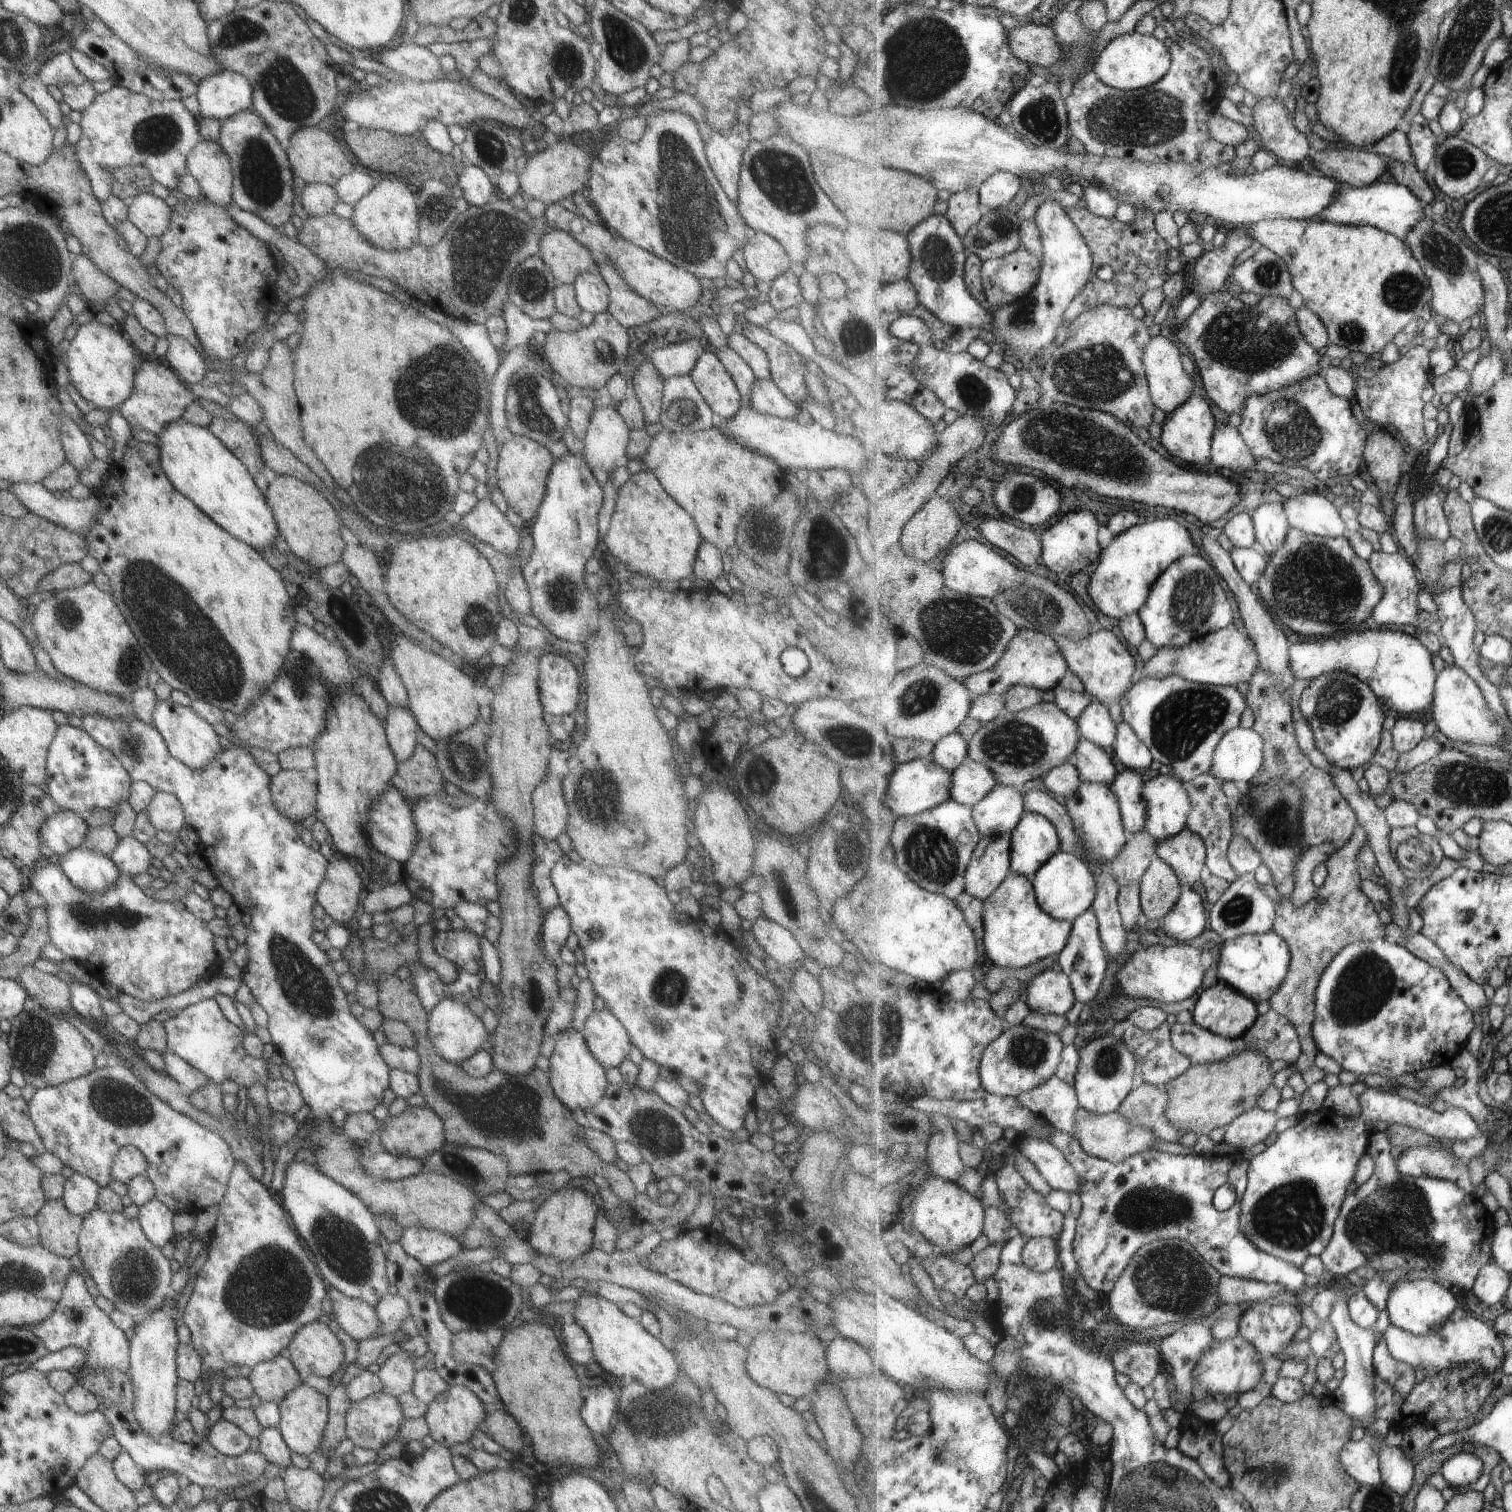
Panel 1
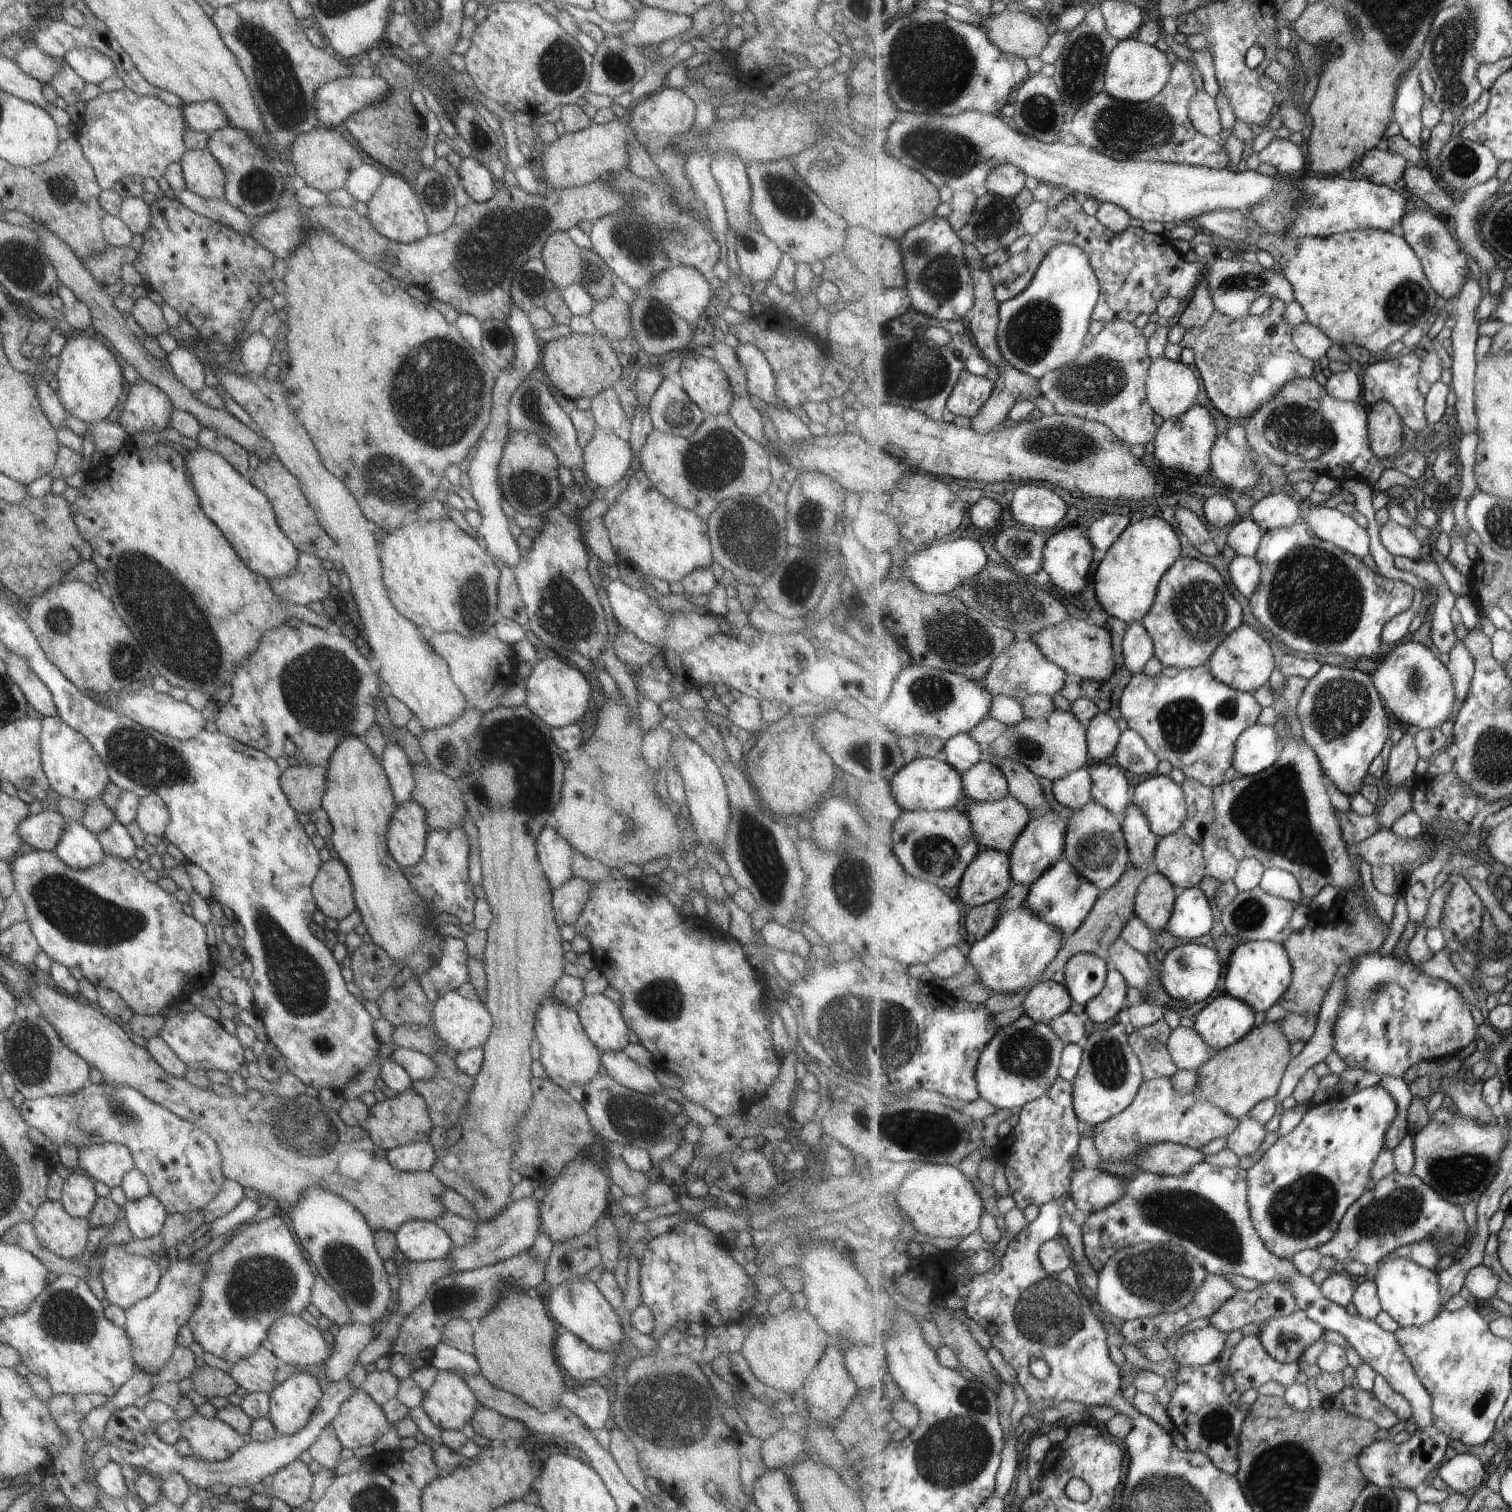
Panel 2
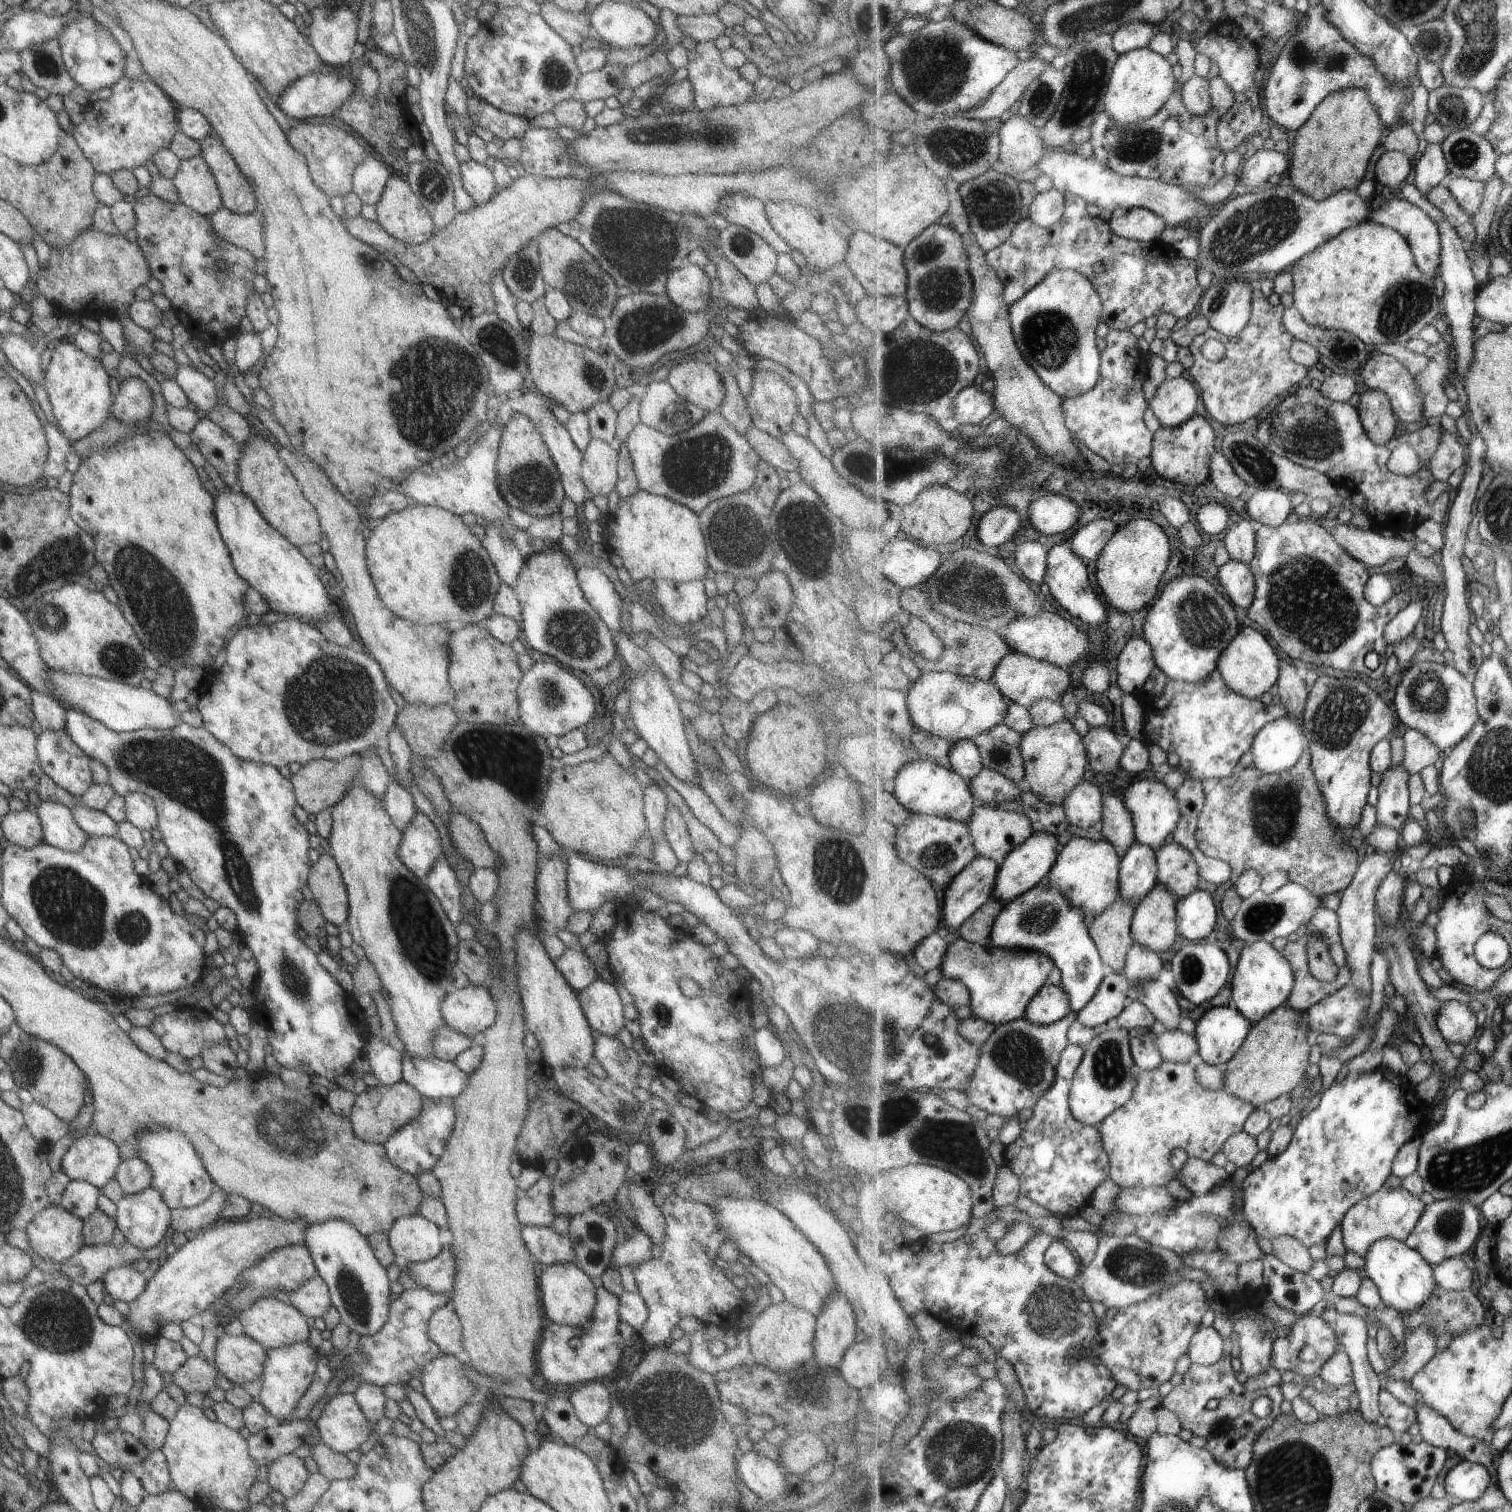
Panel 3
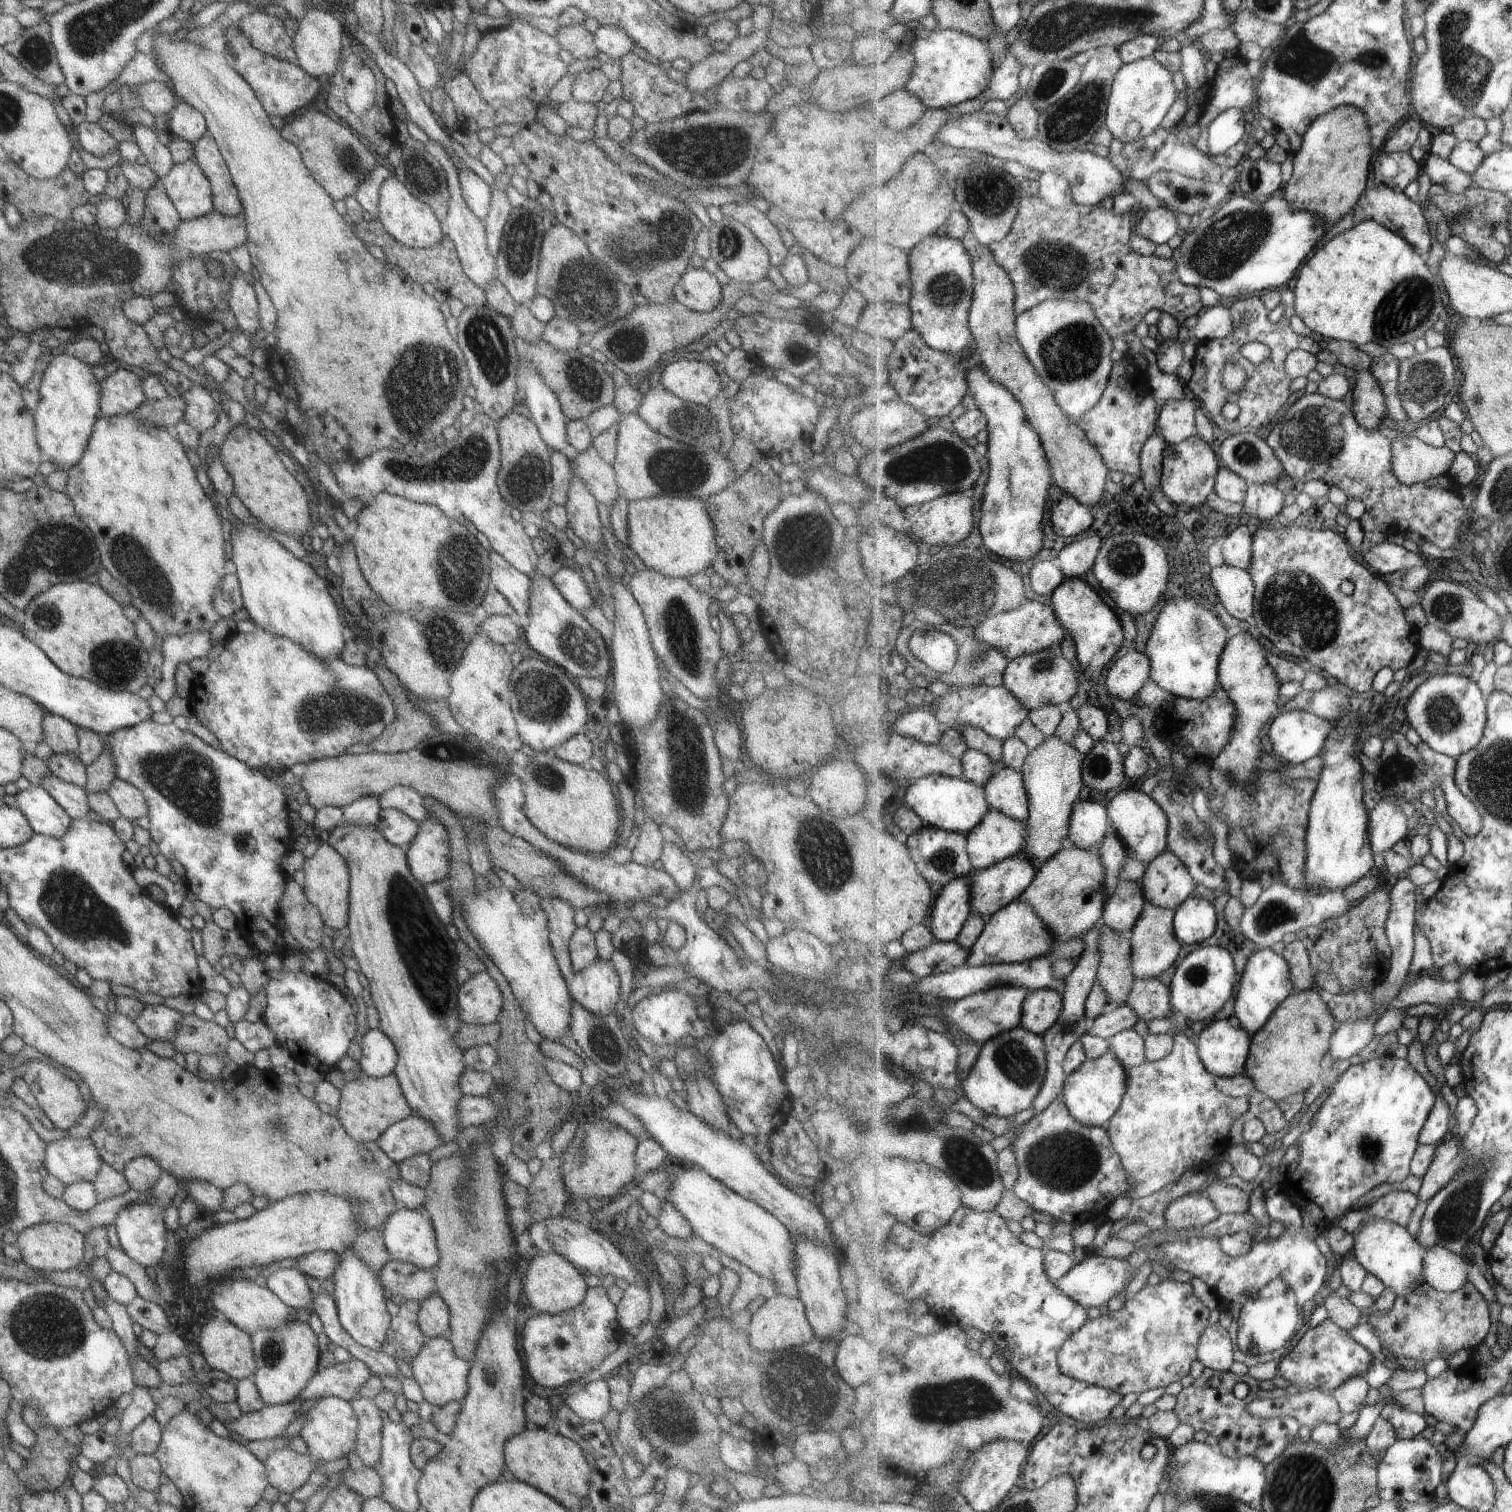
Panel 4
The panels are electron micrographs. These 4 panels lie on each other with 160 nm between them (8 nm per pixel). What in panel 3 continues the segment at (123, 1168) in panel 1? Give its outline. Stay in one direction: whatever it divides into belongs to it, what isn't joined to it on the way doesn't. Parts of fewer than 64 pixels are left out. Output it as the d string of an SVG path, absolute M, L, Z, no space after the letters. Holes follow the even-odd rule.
M86 1132L72 1139L61 1158L61 1172L70 1180L85 1181L100 1189L123 1161L117 1146L108 1138Z

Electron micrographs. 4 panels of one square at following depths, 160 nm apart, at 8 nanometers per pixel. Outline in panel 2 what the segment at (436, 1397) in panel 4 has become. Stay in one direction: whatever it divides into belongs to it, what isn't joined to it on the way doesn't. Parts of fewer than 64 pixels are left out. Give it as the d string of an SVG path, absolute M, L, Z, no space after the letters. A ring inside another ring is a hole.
M447 1371L436 1374L419 1405L437 1428L454 1431L461 1430L479 1408L467 1385Z

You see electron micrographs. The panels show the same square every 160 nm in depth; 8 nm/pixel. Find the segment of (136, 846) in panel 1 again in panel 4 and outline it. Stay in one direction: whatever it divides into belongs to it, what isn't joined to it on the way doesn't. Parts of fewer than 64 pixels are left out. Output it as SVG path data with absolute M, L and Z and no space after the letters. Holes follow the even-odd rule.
M49 770L48 775L44 778L44 781L40 786L42 786L42 788L47 791L47 794L49 794L51 798L53 798L53 800L65 811L65 814L67 814L67 816L70 816L71 819L75 819L77 817L93 817L91 810L88 807L86 801L86 792L83 787L78 787L73 783L67 783L61 780L61 778L57 778L55 774L51 774Z

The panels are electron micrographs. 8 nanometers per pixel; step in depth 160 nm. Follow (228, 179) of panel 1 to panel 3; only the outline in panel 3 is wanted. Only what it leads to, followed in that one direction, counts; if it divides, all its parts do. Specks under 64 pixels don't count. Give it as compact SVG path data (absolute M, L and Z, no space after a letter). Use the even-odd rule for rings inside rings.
M200 155L181 159L170 181L177 191L179 203L197 214L208 217L222 206L214 176Z

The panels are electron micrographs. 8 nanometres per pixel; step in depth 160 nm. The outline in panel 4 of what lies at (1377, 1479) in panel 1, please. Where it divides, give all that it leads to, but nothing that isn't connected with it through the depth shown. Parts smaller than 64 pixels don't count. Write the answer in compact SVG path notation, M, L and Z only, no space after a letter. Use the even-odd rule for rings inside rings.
M1425 1438L1398 1439L1387 1450L1378 1468L1379 1496L1383 1501L1435 1501L1435 1488L1443 1482L1443 1458L1431 1440Z

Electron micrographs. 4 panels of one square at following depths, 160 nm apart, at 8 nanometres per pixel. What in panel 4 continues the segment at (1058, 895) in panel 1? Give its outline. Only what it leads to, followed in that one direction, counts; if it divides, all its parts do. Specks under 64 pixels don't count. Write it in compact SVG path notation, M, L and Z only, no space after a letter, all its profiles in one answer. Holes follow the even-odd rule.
M1015 901L998 910L988 918L979 940L970 950L967 965L989 966L1001 963L1024 963L1032 958L1043 958L1050 961L1059 958L1071 958L1075 962L1083 954L1086 944L1083 939L1076 938L1064 941L1054 930L1046 925L1045 919L1027 901Z

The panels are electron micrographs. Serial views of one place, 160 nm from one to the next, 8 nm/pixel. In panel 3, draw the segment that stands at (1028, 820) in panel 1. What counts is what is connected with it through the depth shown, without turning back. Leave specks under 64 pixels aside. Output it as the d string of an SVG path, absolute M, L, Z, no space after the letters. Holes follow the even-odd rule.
M1034 830L1032 836L1011 850L1000 864L996 885L992 892L993 899L1000 900L1003 904L1010 903L1035 888L1045 878L1049 878L1057 864L1060 847L1061 844L1055 835Z

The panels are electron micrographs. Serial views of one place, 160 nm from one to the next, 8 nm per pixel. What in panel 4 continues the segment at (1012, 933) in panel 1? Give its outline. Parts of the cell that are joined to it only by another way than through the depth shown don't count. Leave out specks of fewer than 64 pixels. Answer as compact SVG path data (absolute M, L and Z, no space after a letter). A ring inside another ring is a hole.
M1001 985L986 991L979 991L971 996L951 1002L944 1010L944 1018L950 1029L953 1039L961 1037L966 1041L979 1043L981 1046L992 1041L1000 1034L1016 1029L1022 1023L1024 1002L1030 992L1021 985Z

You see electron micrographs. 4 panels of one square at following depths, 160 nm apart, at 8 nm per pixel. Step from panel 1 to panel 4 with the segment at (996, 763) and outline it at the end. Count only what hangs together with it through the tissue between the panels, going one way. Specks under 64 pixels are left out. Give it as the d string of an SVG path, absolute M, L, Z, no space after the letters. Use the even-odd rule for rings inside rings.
M1057 735L1050 736L1026 758L1021 772L1028 792L1030 814L1027 820L1029 838L1023 851L1038 870L1050 858L1069 845L1067 838L1076 802L1083 790L1083 754Z

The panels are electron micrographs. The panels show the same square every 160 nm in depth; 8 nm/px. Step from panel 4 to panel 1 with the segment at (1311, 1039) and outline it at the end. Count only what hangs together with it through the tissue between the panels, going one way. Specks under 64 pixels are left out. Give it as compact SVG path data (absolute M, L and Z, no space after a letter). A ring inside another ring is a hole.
M1245 1047L1227 1060L1193 1065L1181 1077L1166 1085L1171 1100L1165 1118L1171 1120L1172 1127L1184 1133L1219 1136L1241 1114L1257 1107L1260 1096L1273 1086L1275 1073L1271 1071L1272 1061L1261 1054L1261 1050Z

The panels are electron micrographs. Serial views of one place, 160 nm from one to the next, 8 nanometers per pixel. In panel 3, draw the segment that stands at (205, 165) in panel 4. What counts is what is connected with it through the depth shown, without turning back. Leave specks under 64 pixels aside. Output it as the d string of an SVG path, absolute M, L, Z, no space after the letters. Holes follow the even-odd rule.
M212 134L204 136L199 155L214 176L222 206L238 215L251 213L256 208L254 190L222 142Z

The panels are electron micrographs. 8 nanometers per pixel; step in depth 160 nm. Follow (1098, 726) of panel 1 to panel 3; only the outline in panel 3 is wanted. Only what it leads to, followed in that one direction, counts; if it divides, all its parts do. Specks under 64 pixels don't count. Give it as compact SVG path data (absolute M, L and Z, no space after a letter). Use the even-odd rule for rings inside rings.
M1107 725L1090 727L1084 736L1084 743L1089 750L1089 764L1097 774L1113 774L1122 766L1126 747Z

